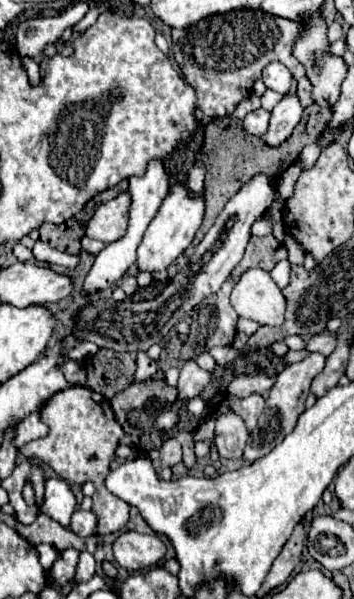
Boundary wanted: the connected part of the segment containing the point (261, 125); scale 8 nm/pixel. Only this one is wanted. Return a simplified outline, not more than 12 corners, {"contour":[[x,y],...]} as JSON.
{"contour":[[265,109],[247,113],[243,131],[247,135],[265,133],[269,113]]}

